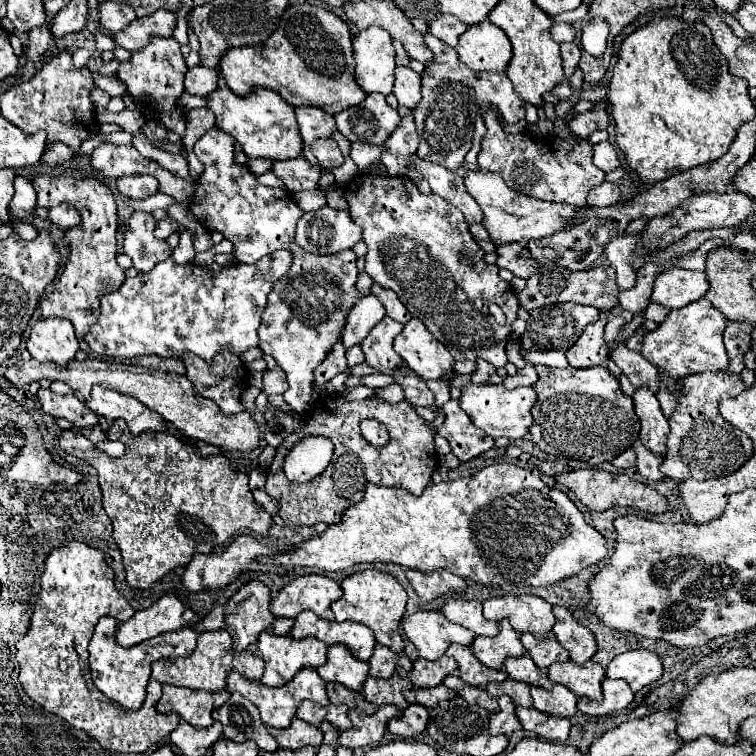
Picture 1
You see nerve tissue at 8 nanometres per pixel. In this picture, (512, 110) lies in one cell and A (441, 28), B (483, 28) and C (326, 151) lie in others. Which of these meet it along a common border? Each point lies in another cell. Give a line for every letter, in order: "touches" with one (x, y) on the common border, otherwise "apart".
A: touches (441, 40)
B: touches (472, 69)
C: apart

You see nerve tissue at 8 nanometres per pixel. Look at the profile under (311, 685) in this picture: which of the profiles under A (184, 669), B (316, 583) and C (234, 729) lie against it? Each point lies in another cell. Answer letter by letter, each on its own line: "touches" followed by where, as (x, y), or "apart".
A: touches (226, 678)
B: apart
C: touches (253, 705)

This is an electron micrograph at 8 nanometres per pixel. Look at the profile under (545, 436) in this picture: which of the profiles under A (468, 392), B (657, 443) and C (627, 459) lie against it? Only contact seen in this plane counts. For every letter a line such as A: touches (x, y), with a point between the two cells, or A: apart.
A: touches (530, 412)
B: touches (636, 417)
C: touches (621, 452)

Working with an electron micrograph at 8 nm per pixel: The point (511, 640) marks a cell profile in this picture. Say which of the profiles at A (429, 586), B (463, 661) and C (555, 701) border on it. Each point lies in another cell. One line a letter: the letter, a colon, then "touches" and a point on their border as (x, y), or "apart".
A: apart
B: touches (481, 661)
C: apart

